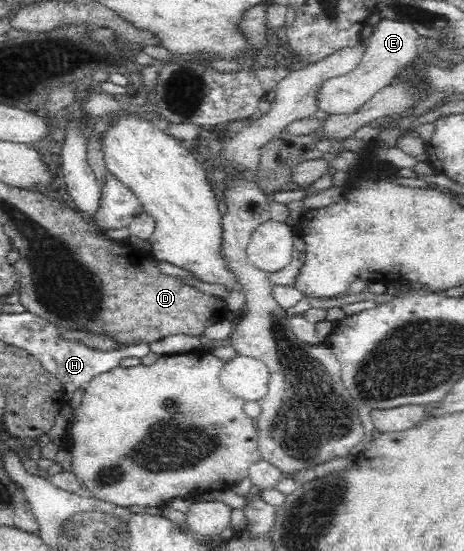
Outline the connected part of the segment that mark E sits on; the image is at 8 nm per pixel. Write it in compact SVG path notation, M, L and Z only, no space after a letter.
M380 19L375 23L373 34L366 40L362 62L347 75L333 77L320 85L317 95L315 95L317 109L321 109L329 115L355 113L377 91L390 86L393 77L397 76L401 69L412 63L417 56L417 39L419 36L417 29L410 24Z

